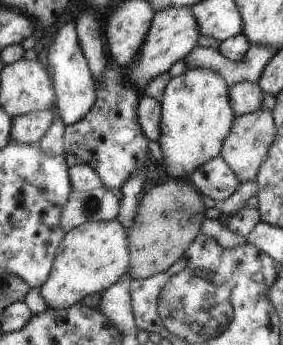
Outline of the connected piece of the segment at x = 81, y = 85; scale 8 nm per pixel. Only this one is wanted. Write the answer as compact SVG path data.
M74 21L62 24L56 34L54 34L54 42L48 50L48 62L50 62L50 72L52 72L52 79L56 91L56 103L58 107L58 114L62 122L66 126L80 122L96 102L96 83L80 40L78 40L77 24Z

